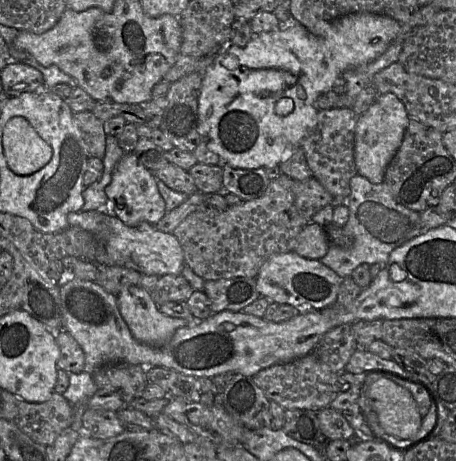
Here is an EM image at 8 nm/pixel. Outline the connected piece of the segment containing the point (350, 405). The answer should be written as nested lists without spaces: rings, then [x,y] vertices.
[[[344,370],[340,372],[340,376],[342,381],[341,392],[329,407],[340,412],[348,421],[355,430],[355,438],[372,438],[359,405],[359,386],[363,379],[363,373],[354,374]]]

